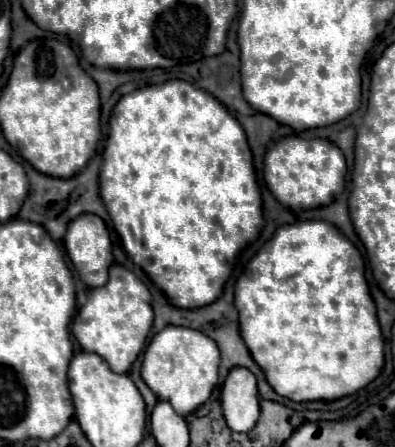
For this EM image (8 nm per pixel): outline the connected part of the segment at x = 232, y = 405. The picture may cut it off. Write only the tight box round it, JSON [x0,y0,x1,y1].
[222,367,260,431]

